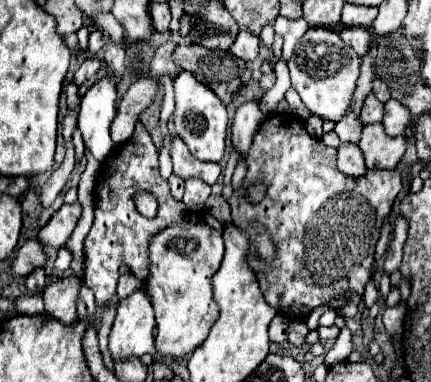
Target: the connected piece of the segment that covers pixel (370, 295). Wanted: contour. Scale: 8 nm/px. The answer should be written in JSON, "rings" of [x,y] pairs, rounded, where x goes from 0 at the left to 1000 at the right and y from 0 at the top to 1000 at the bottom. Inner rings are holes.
{"rings":[[[858,730],[858,736],[849,741],[849,762],[845,762],[840,783],[845,783],[845,798],[849,798],[849,804],[863,804],[863,798],[868,798],[868,788],[877,783],[877,757],[872,757],[868,730]]]}

